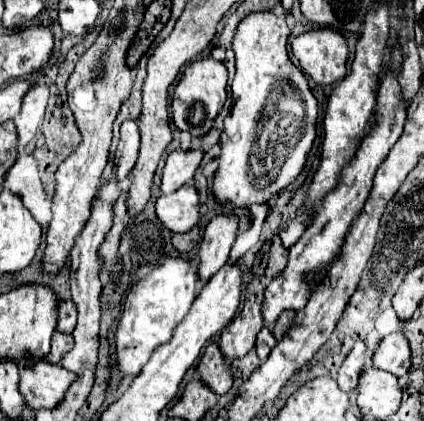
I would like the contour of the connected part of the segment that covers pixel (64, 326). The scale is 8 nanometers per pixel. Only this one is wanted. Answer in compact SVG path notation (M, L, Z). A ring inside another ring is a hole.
M61 301L59 303L59 315L57 315L57 331L61 333L71 333L75 327L75 319L77 319L77 309L75 303L69 301Z

